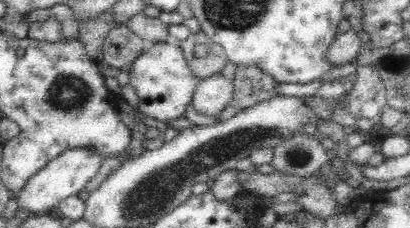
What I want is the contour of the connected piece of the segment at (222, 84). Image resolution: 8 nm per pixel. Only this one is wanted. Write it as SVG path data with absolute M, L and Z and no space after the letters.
M216 74L199 80L193 91L192 106L207 117L217 115L229 105L233 97L233 83L231 79L225 79L223 75Z

